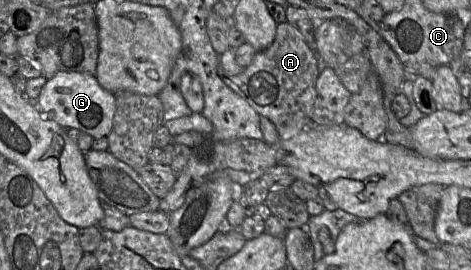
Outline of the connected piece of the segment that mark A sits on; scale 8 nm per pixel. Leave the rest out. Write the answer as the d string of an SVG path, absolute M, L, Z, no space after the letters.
M285 22L277 25L273 43L257 52L251 64L240 74L226 76L220 64L217 71L231 90L245 99L260 116L275 124L280 139L290 139L312 123L316 81L325 67L298 30Z

